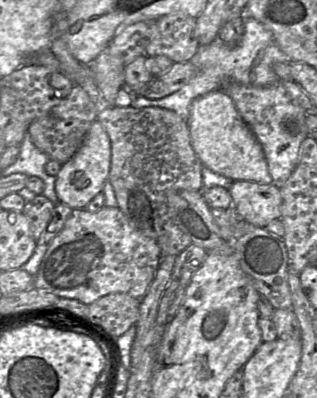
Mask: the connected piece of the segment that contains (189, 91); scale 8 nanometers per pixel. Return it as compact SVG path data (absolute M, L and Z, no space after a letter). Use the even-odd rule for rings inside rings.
M246 16L243 24L243 37L237 47L227 47L218 36L210 44L199 46L196 54L189 60L196 67L197 74L178 91L158 99L138 96L131 105L136 108L152 106L172 110L188 120L195 99L215 90L223 90L230 83L250 87L267 87L278 83L280 78L274 72L273 66L275 63L288 63L288 57L278 46L272 32L262 23Z

